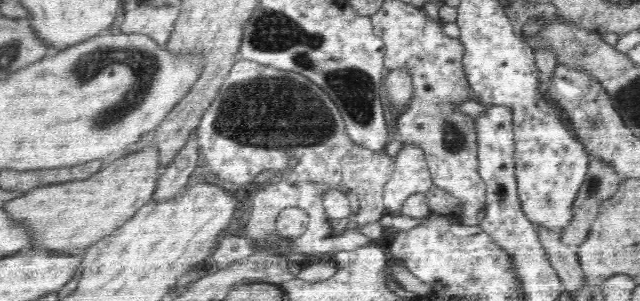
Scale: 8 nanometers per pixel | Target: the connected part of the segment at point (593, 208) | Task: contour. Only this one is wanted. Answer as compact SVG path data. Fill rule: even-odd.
M589 157L586 178L572 204L572 221L560 232L564 244L580 246L586 240L602 202L616 194L622 179L612 165L600 158Z

